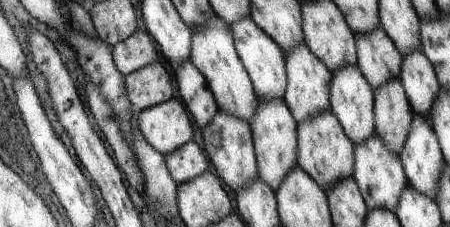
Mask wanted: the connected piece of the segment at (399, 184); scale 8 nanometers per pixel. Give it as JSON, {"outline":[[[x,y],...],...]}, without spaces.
{"outline":[[[375,133],[362,144],[355,146],[354,181],[359,184],[363,197],[366,199],[367,208],[373,210],[384,208],[395,211],[401,196],[407,187],[407,174],[403,169],[403,162],[384,144],[383,138]]]}

